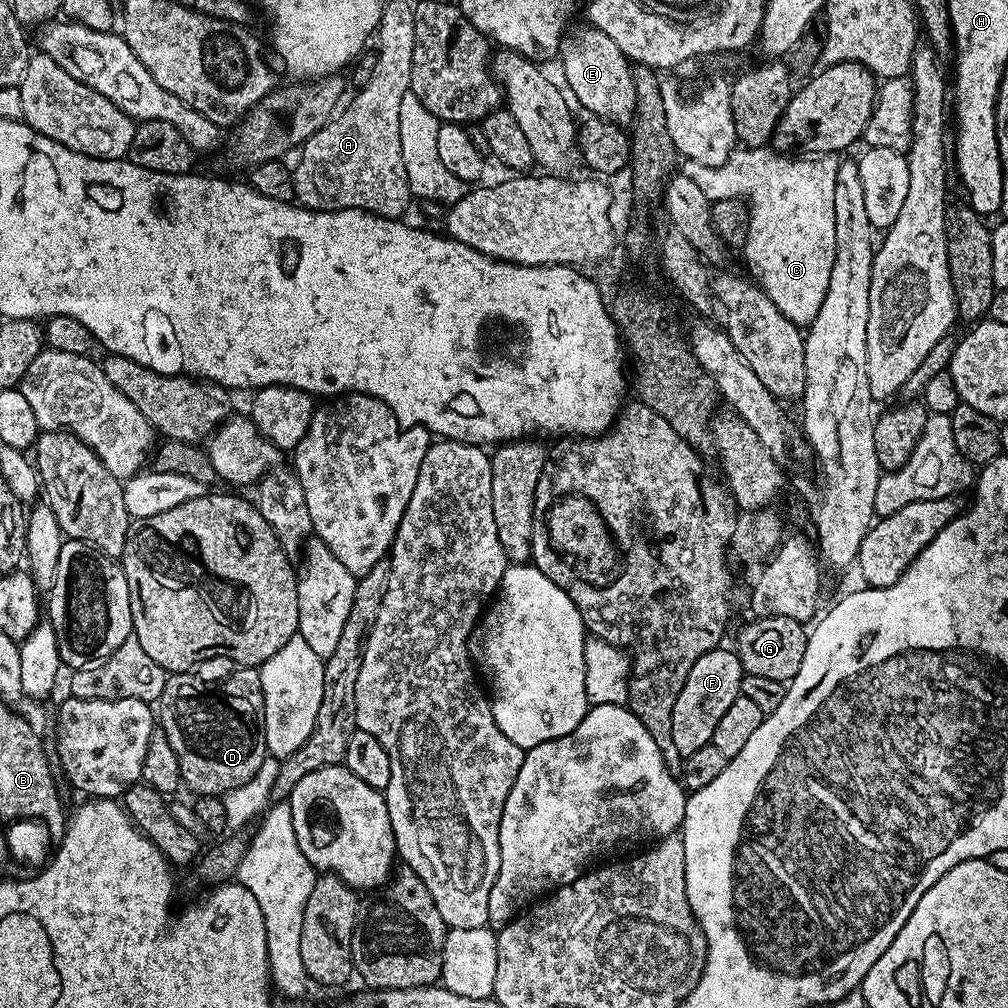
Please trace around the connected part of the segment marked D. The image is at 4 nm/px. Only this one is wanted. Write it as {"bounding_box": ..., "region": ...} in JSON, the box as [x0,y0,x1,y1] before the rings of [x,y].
{"bounding_box":[158,666,269,796],"region":[[[240,666],[213,688],[200,689],[192,684],[192,672],[173,672],[168,677],[158,701],[158,724],[166,734],[174,754],[178,754],[178,766],[182,770],[182,784],[196,796],[219,796],[250,782],[265,757],[269,755],[264,733],[264,687],[260,669],[256,666]]]}

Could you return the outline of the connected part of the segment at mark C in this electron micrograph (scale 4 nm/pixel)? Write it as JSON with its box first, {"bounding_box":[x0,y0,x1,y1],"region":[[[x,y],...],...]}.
{"bounding_box":[682,145,837,326],"region":[[[764,145],[756,148],[741,147],[728,156],[726,163],[722,167],[706,167],[701,163],[685,161],[682,166],[682,173],[701,189],[704,197],[712,202],[716,199],[734,198],[735,196],[750,195],[749,202],[749,219],[748,219],[748,237],[742,251],[742,257],[748,268],[753,272],[755,283],[763,288],[764,293],[778,306],[778,310],[782,310],[782,314],[788,320],[797,326],[811,325],[816,315],[820,312],[820,307],[824,301],[824,295],[828,293],[828,279],[830,278],[830,270],[834,266],[834,254],[836,253],[836,235],[834,234],[834,186],[836,185],[836,165],[837,161],[831,155],[824,154],[819,158],[797,158],[792,154],[783,154],[779,149],[771,145]]]}

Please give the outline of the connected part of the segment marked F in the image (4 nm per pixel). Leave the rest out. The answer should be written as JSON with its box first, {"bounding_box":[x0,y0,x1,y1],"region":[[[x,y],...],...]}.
{"bounding_box":[672,646,745,757],"region":[[[721,646],[714,648],[702,658],[698,658],[690,668],[682,692],[674,702],[672,729],[674,730],[674,746],[678,746],[678,754],[686,757],[694,754],[694,750],[702,750],[702,746],[711,744],[714,730],[718,730],[718,722],[722,714],[730,707],[730,702],[738,698],[740,683],[745,675],[740,658],[731,647]]]}

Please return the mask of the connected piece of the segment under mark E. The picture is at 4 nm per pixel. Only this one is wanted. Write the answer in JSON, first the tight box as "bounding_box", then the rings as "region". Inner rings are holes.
{"bounding_box":[559,26,636,122],"region":[[[591,26],[585,29],[570,38],[563,37],[559,43],[565,80],[563,83],[566,88],[568,83],[567,91],[574,100],[576,95],[575,103],[580,103],[585,108],[585,113],[620,122],[623,116],[631,117],[636,111],[636,78],[633,65],[604,31]]]}

